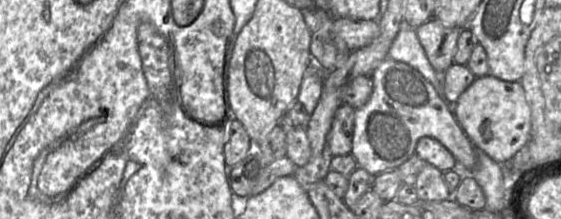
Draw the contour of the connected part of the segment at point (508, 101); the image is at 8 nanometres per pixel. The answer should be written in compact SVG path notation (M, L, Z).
M491 75L476 77L452 104L452 111L474 147L501 165L508 165L530 140L531 110L520 82L506 82Z

